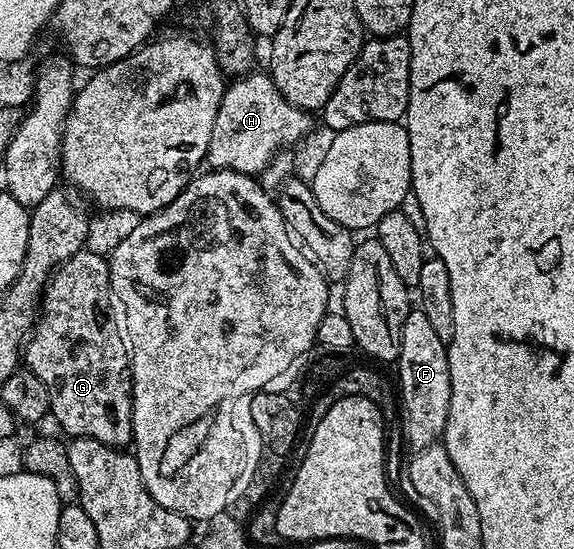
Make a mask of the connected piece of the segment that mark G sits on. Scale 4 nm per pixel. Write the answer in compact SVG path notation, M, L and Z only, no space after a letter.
M84 251L73 255L65 264L59 266L51 274L51 280L47 282L47 288L43 290L37 320L25 342L21 357L26 368L30 369L33 375L37 375L41 383L45 383L48 393L51 395L50 416L55 416L55 421L68 433L68 438L88 437L102 445L113 445L116 447L127 447L132 444L131 435L131 355L127 344L127 331L123 327L123 319L119 307L119 301L113 295L113 287L109 279L108 258L99 253Z

